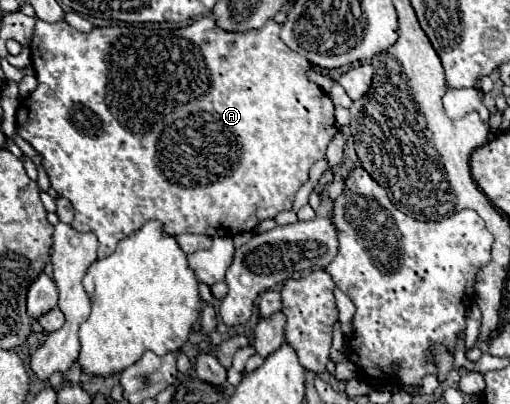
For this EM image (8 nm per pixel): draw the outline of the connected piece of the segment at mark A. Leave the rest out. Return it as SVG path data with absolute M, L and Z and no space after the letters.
M205 16L191 26L175 30L149 30L143 26L107 26L95 28L85 34L71 28L67 22L43 22L37 20L31 38L31 62L37 74L39 86L33 94L21 100L17 110L19 134L43 154L43 168L51 180L51 186L59 196L71 200L75 208L73 228L79 232L95 232L99 238L99 258L107 258L115 252L119 240L141 228L149 220L159 220L165 232L171 236L179 234L205 234L205 236L235 236L251 232L259 222L275 218L279 212L291 210L297 190L309 180L309 170L317 160L325 158L325 150L333 136L339 132L331 98L307 78L311 64L301 54L295 54L281 38L281 24L267 20L261 30L247 32L225 32L217 26L213 16Z

